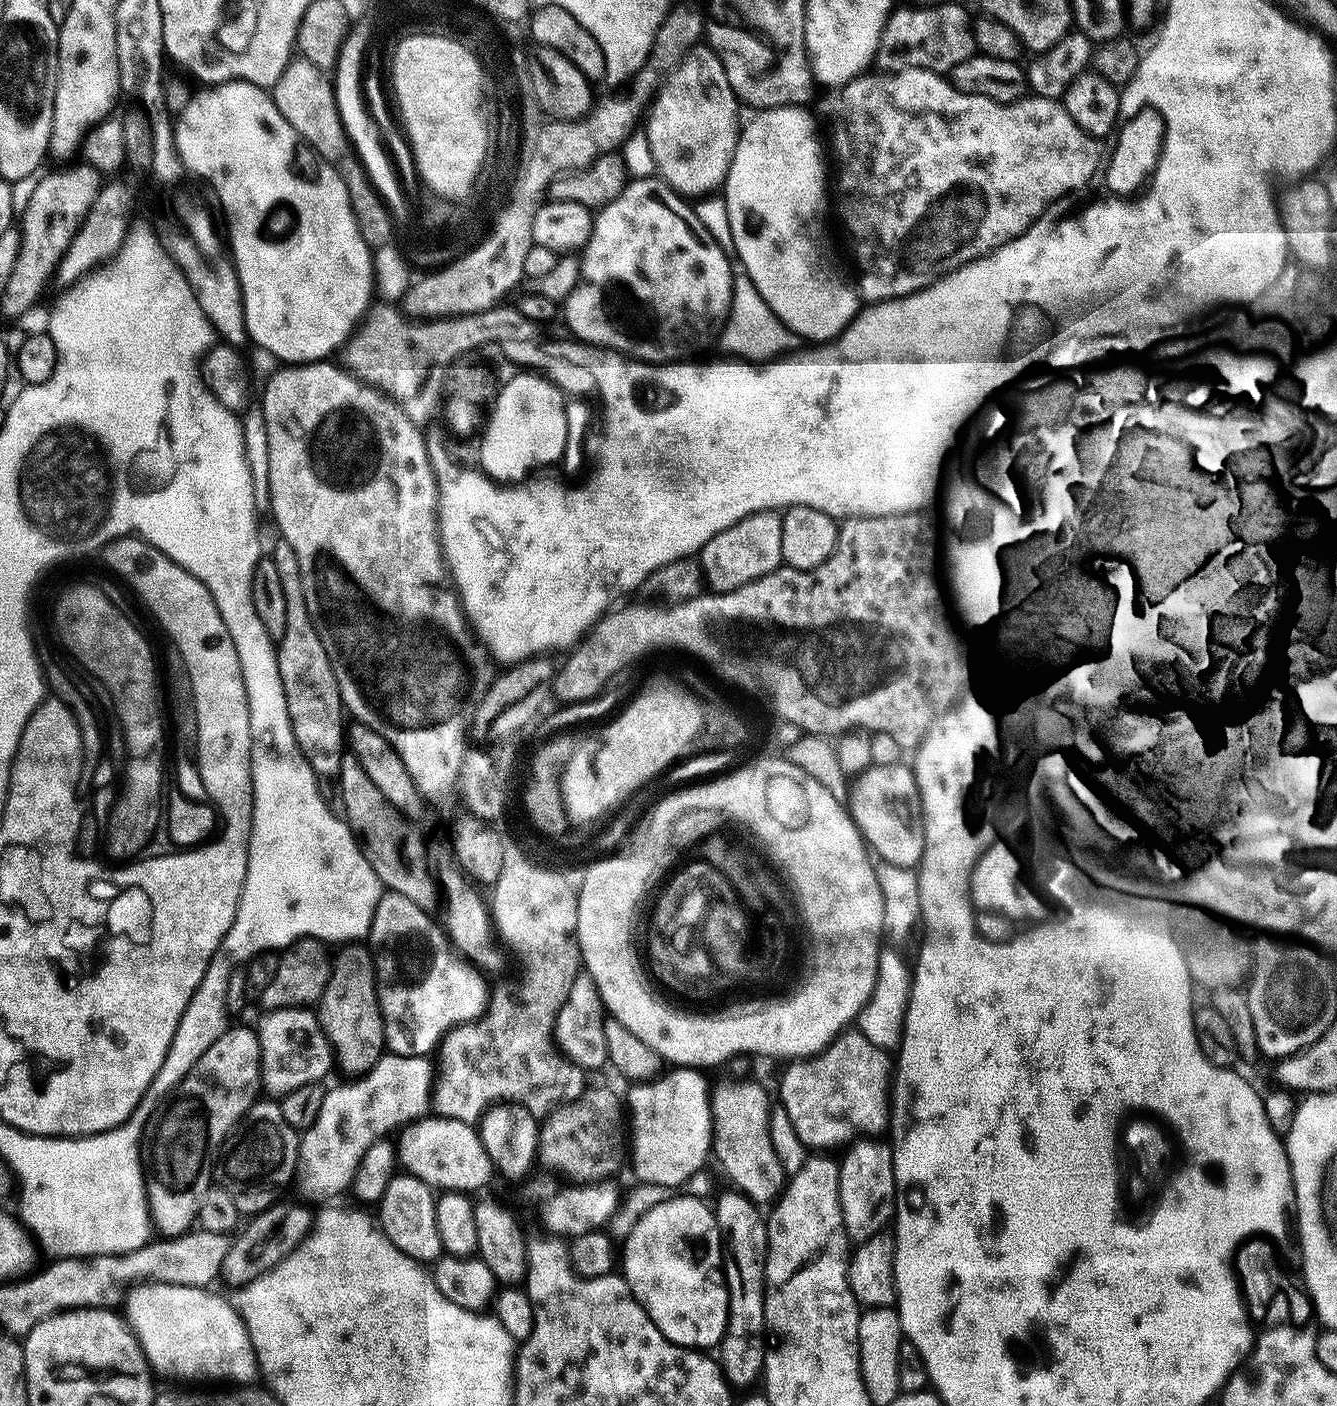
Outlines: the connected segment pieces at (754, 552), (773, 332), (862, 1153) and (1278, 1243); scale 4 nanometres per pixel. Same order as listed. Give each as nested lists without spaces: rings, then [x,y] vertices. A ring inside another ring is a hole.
[[[776,510],[755,512],[714,534],[698,553],[702,580],[711,591],[729,592],[770,574],[782,564],[782,522]]]
[[[737,275],[732,281],[732,305],[728,311],[728,321],[720,329],[718,345],[721,353],[744,362],[772,362],[785,354],[791,353],[797,347],[798,337],[766,306],[762,294],[754,286],[748,276]]]
[[[857,1138],[847,1145],[848,1153],[840,1160],[840,1205],[842,1222],[846,1226],[849,1241],[859,1242],[881,1235],[884,1228],[893,1223],[896,1211],[896,1179],[894,1178],[894,1158],[892,1145],[884,1138]]]
[[[1252,1232],[1250,1238],[1244,1240],[1242,1244],[1238,1244],[1232,1250],[1231,1254],[1229,1271],[1232,1272],[1237,1299],[1243,1300],[1243,1310],[1249,1319],[1255,1317],[1256,1312],[1260,1316],[1266,1315],[1268,1312],[1268,1303],[1271,1300],[1278,1299],[1280,1295],[1290,1295],[1292,1288],[1303,1289],[1305,1287],[1303,1278],[1304,1263],[1300,1257],[1300,1234],[1286,1234],[1284,1232],[1284,1235],[1275,1235],[1270,1232],[1270,1234],[1266,1234],[1266,1238],[1258,1238],[1258,1234]]]

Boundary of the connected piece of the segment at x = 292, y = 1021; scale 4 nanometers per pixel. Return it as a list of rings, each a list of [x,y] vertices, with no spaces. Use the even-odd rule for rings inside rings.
[[[311,1007],[302,1008],[274,1008],[263,1013],[258,1035],[260,1038],[260,1082],[265,1093],[279,1098],[285,1096],[290,1090],[298,1090],[298,1086],[306,1086],[323,1081],[324,1075],[334,1068],[334,1053],[332,1043],[320,1025],[319,1015]]]

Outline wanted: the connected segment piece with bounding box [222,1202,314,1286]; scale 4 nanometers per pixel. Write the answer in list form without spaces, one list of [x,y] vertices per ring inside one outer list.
[[[277,1202],[271,1208],[267,1208],[265,1212],[255,1213],[249,1219],[252,1221],[248,1225],[245,1223],[239,1229],[238,1235],[235,1237],[237,1240],[233,1239],[229,1243],[222,1276],[223,1279],[228,1279],[232,1286],[249,1284],[263,1272],[268,1272],[275,1264],[282,1262],[282,1258],[289,1256],[308,1236],[314,1219],[313,1209],[308,1209],[304,1204],[284,1203]]]

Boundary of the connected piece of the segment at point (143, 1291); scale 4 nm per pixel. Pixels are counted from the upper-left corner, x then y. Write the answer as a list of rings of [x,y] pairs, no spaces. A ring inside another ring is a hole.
[[[155,1282],[147,1283],[136,1291],[132,1290],[127,1293],[126,1305],[128,1304],[128,1312],[126,1311],[126,1319],[138,1338],[142,1350],[146,1354],[149,1365],[157,1377],[169,1376],[172,1380],[218,1380],[221,1384],[235,1384],[238,1386],[246,1386],[253,1383],[258,1376],[258,1366],[256,1355],[253,1350],[253,1343],[250,1342],[249,1334],[246,1332],[245,1324],[242,1322],[239,1314],[231,1304],[227,1297],[215,1296],[214,1293],[208,1292],[207,1287],[195,1288],[194,1286],[178,1286],[177,1284],[157,1284]]]

